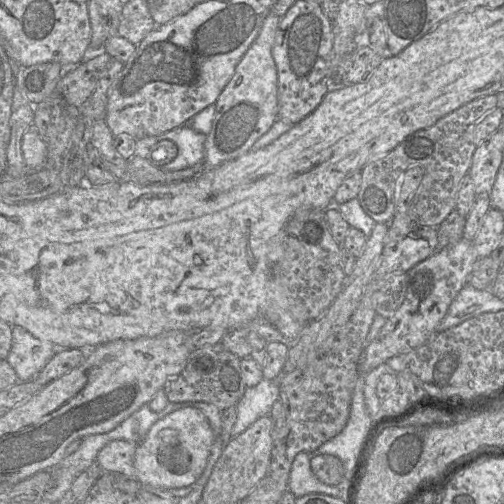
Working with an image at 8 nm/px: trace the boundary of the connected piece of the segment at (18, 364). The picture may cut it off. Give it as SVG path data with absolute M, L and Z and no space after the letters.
M20 326L12 327L12 344L6 358L20 382L35 377L56 352L56 346L40 340Z

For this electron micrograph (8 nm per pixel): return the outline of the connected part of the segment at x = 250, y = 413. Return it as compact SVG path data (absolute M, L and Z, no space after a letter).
M263 379L256 386L246 387L236 405L236 421L231 437L236 437L250 427L260 417L269 415L272 406L279 399L277 380Z

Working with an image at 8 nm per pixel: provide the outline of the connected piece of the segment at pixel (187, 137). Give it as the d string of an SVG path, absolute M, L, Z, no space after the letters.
M189 124L156 135L159 140L170 140L177 146L177 155L160 167L166 171L177 171L204 164L204 144L207 135L195 131Z

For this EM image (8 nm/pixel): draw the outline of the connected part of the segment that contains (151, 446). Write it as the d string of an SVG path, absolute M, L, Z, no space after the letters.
M186 407L156 421L144 440L137 445L134 467L142 485L160 489L192 486L205 469L213 444L213 432L201 410Z

